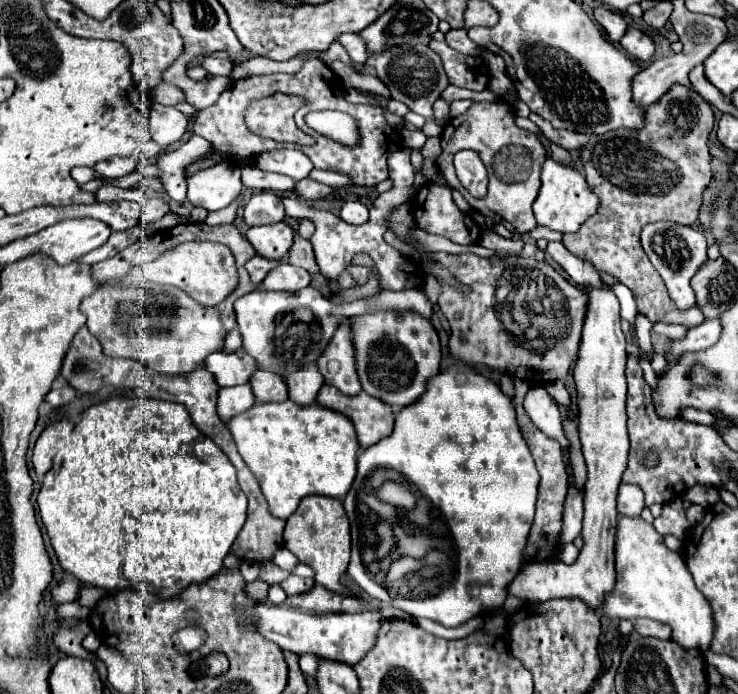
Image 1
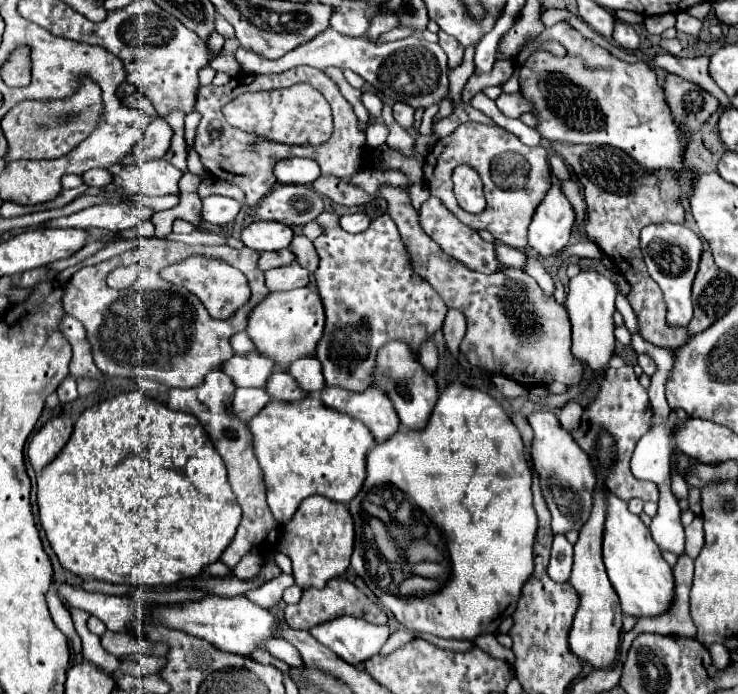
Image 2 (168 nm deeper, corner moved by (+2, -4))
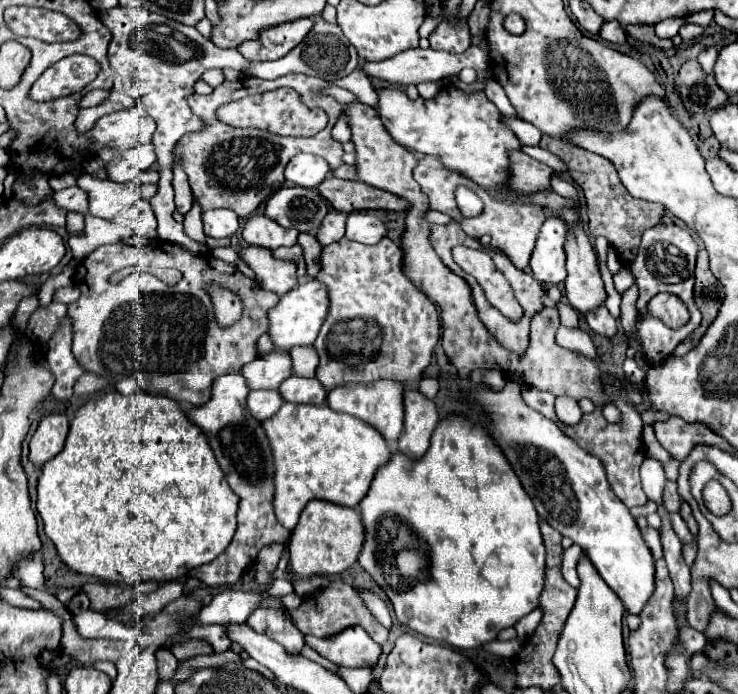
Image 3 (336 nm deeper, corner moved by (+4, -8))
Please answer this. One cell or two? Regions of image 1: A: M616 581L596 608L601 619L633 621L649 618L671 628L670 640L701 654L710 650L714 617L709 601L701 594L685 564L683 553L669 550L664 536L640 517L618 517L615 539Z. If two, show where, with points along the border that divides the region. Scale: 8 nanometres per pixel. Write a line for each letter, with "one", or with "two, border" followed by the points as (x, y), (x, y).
A: one

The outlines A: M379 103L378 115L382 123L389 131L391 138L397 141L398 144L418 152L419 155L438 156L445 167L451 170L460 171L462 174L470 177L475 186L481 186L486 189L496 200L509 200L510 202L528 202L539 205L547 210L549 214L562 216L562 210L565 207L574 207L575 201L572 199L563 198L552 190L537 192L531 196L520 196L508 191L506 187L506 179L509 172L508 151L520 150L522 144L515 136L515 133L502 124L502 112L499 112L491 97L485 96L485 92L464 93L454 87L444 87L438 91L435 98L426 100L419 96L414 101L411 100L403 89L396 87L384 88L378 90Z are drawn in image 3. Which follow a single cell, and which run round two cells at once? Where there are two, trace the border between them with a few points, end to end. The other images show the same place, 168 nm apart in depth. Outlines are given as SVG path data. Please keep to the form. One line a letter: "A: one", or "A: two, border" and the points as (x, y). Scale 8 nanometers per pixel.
A: one

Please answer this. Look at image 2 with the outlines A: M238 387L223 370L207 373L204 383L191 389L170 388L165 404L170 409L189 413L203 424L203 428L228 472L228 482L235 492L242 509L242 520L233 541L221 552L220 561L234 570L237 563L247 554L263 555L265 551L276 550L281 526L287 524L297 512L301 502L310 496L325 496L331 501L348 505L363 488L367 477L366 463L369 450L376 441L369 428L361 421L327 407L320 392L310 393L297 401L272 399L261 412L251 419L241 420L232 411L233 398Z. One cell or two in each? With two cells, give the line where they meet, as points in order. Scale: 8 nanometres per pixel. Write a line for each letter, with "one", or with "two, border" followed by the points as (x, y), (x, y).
A: two, border (248, 421), (251, 445), (263, 475), (265, 501), (272, 516), (282, 525)

